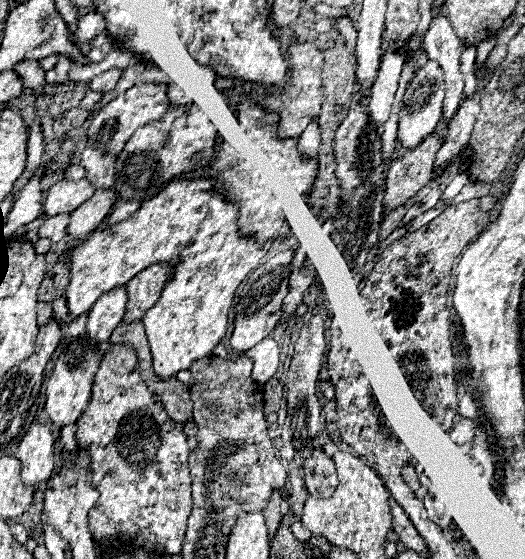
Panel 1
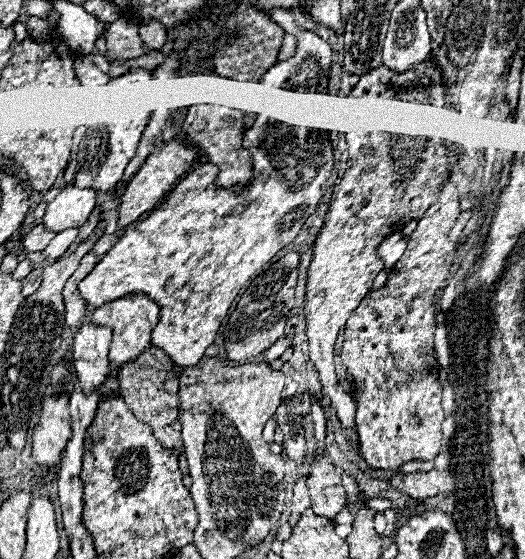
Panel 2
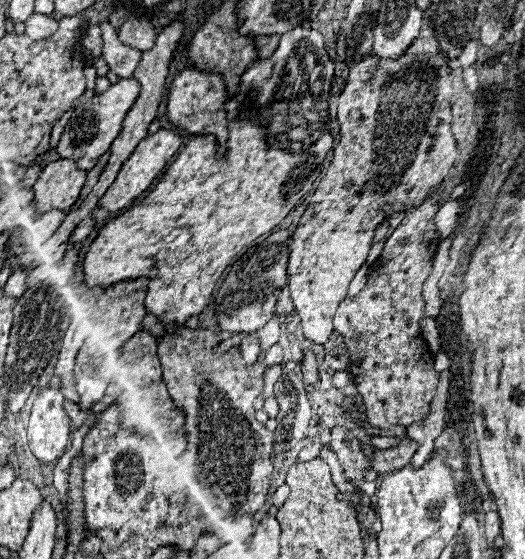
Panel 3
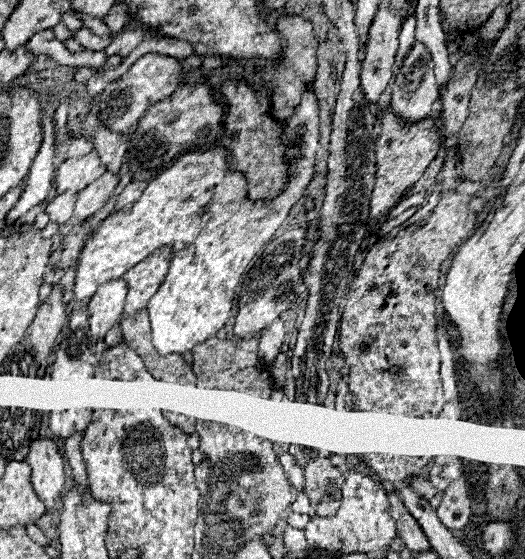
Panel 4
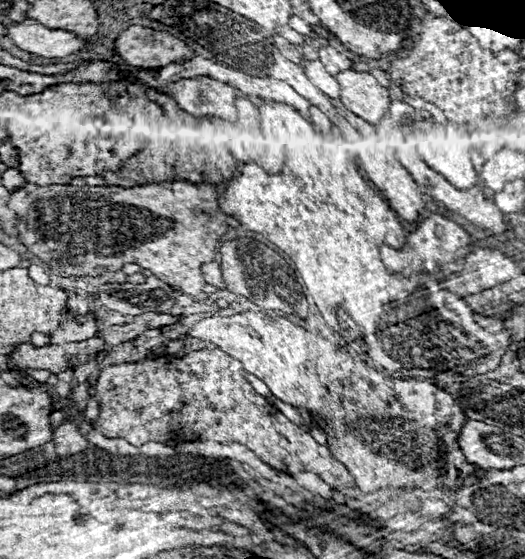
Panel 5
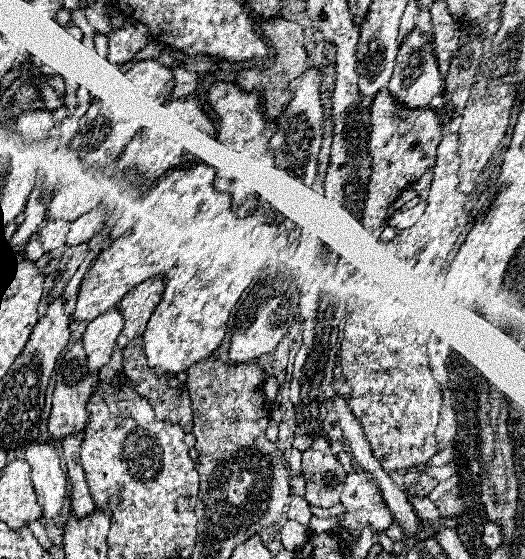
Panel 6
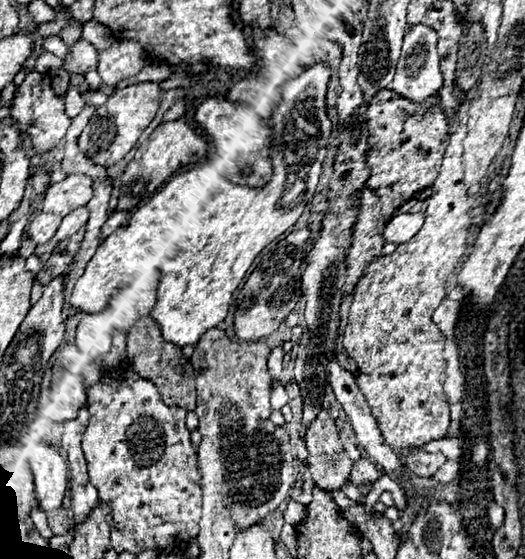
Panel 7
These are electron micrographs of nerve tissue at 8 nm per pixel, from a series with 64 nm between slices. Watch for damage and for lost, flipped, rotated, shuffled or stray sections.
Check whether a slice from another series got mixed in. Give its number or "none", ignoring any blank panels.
none

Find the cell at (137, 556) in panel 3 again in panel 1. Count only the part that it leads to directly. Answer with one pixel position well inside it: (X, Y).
(139, 458)

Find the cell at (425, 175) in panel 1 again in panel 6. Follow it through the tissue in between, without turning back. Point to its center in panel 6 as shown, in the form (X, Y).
(403, 146)

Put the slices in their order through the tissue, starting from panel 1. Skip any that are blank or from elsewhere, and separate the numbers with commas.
1, 4, 6, 7, 2, 5, 3

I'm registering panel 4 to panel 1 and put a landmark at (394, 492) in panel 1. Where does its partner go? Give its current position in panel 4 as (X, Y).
(405, 504)

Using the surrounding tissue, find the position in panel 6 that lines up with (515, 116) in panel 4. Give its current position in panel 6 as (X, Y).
(514, 114)

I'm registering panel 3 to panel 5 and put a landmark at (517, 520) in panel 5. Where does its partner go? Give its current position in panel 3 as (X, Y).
(472, 2)

